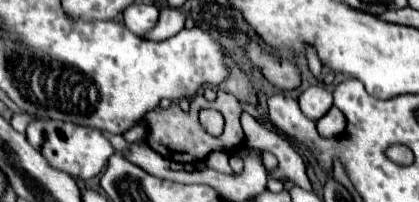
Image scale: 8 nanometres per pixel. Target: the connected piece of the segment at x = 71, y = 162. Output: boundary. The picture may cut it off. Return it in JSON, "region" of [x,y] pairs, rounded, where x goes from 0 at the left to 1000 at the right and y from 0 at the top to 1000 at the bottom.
{"region":[[[81,594],[62,644],[62,683],[86,743],[95,743],[110,772],[110,792],[129,832],[153,842],[167,871],[196,881],[196,891],[210,891],[210,881],[224,881],[229,861],[239,861],[239,842],[253,822],[258,782],[272,762],[263,693],[239,644],[186,624],[172,604]]]}

